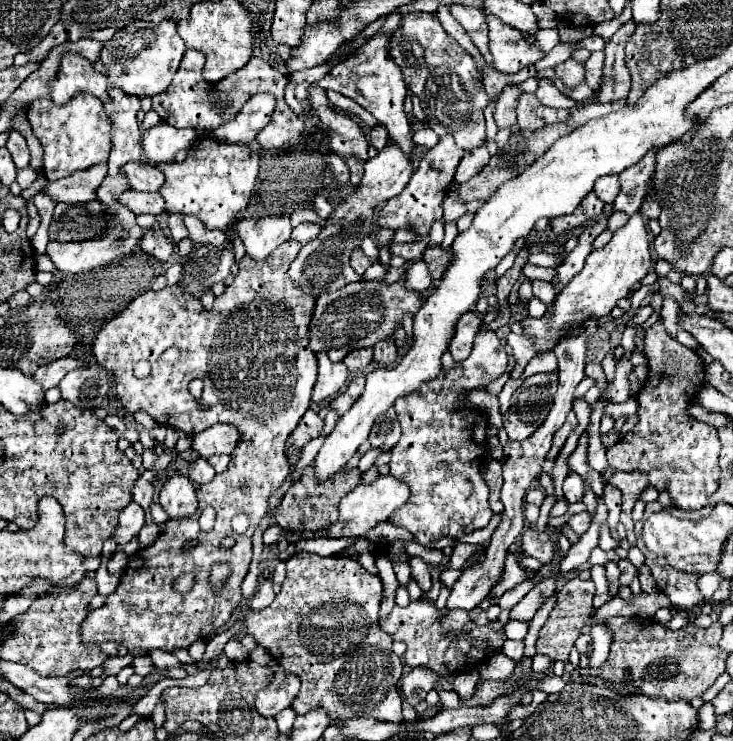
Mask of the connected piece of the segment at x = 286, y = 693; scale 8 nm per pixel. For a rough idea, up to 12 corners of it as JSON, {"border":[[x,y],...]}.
{"border":[[274,666],[274,678],[256,696],[262,716],[288,708],[300,690],[300,678]]}

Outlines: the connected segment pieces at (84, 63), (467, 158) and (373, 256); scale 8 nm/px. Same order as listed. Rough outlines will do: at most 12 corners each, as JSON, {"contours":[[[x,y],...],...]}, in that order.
{"contours":[[[62,54],[50,86],[56,104],[76,92],[108,98],[106,76],[84,56]],[[486,142],[464,154],[454,180],[468,182],[490,160]],[[370,237],[360,246],[372,264],[379,262],[378,249]]]}

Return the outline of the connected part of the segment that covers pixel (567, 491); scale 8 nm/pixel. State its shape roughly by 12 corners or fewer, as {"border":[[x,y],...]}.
{"border":[[578,474],[564,480],[564,496],[568,502],[584,498],[584,484]]}

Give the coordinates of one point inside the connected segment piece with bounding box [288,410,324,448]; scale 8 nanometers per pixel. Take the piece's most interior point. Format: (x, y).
(310, 426)

